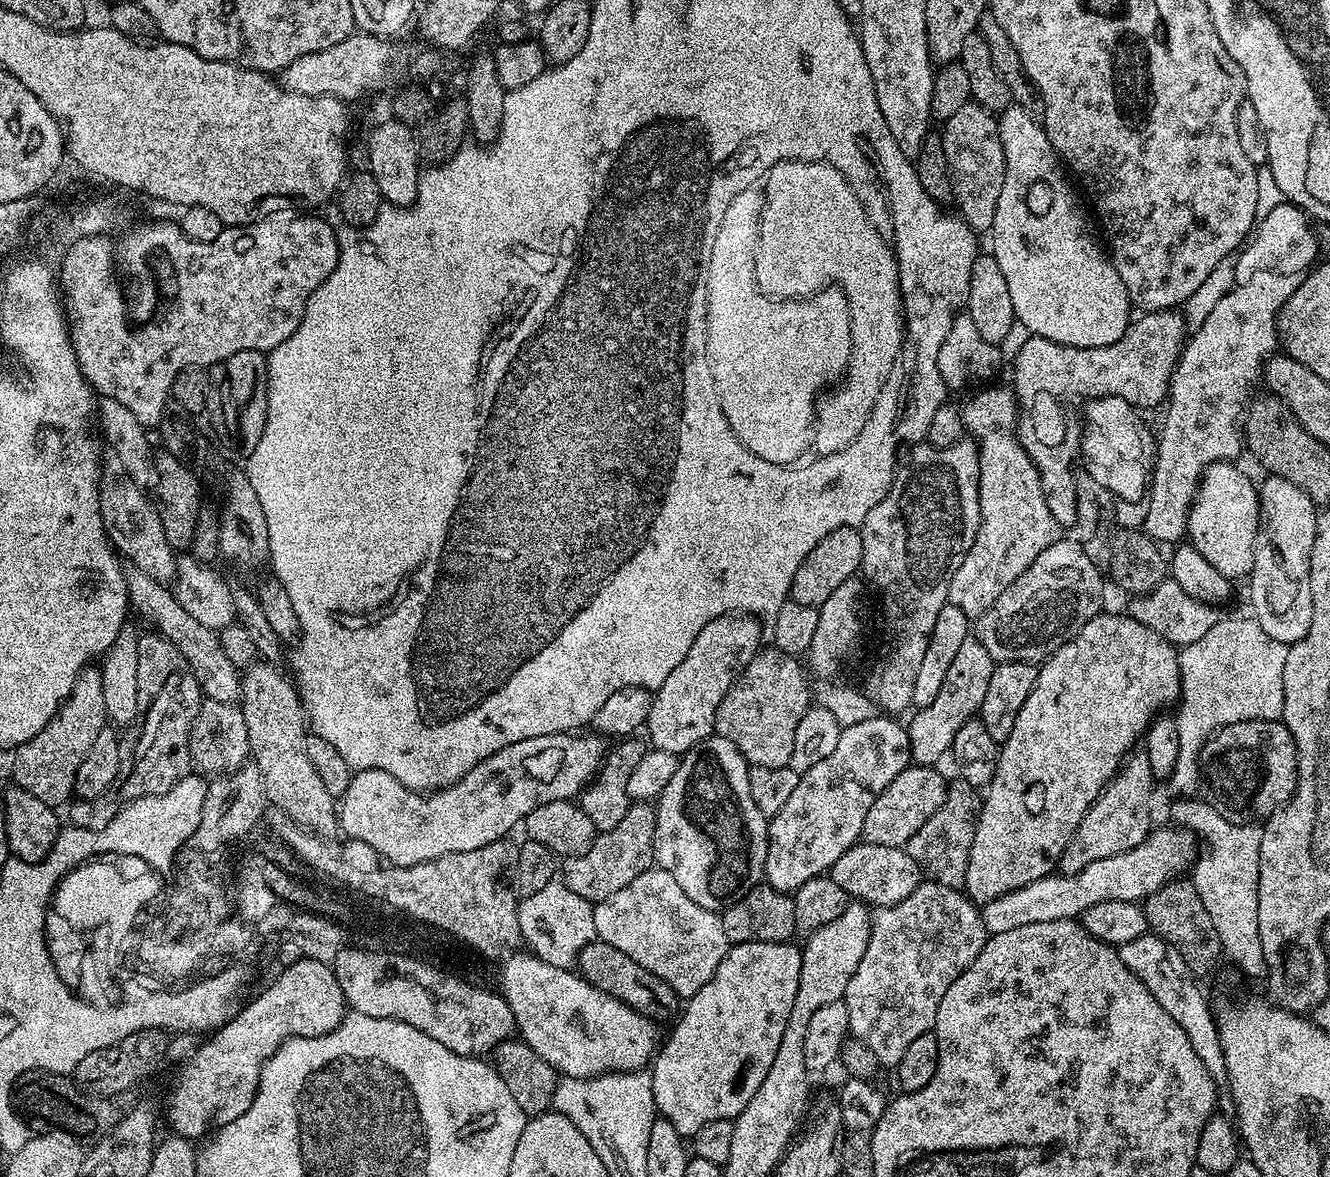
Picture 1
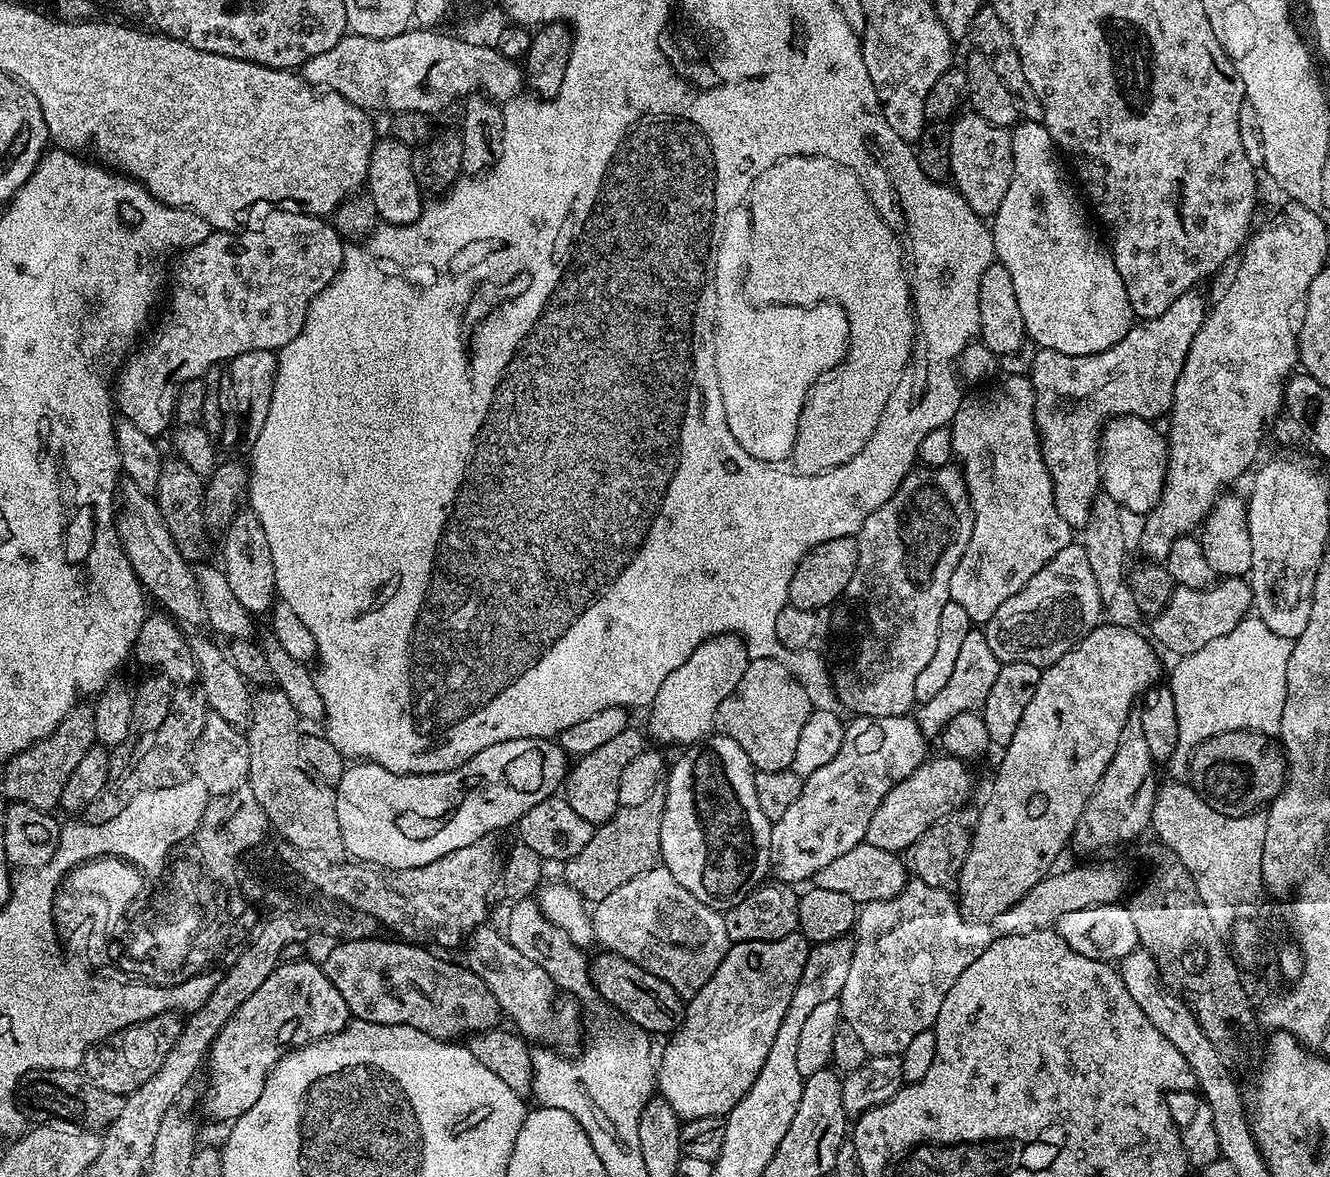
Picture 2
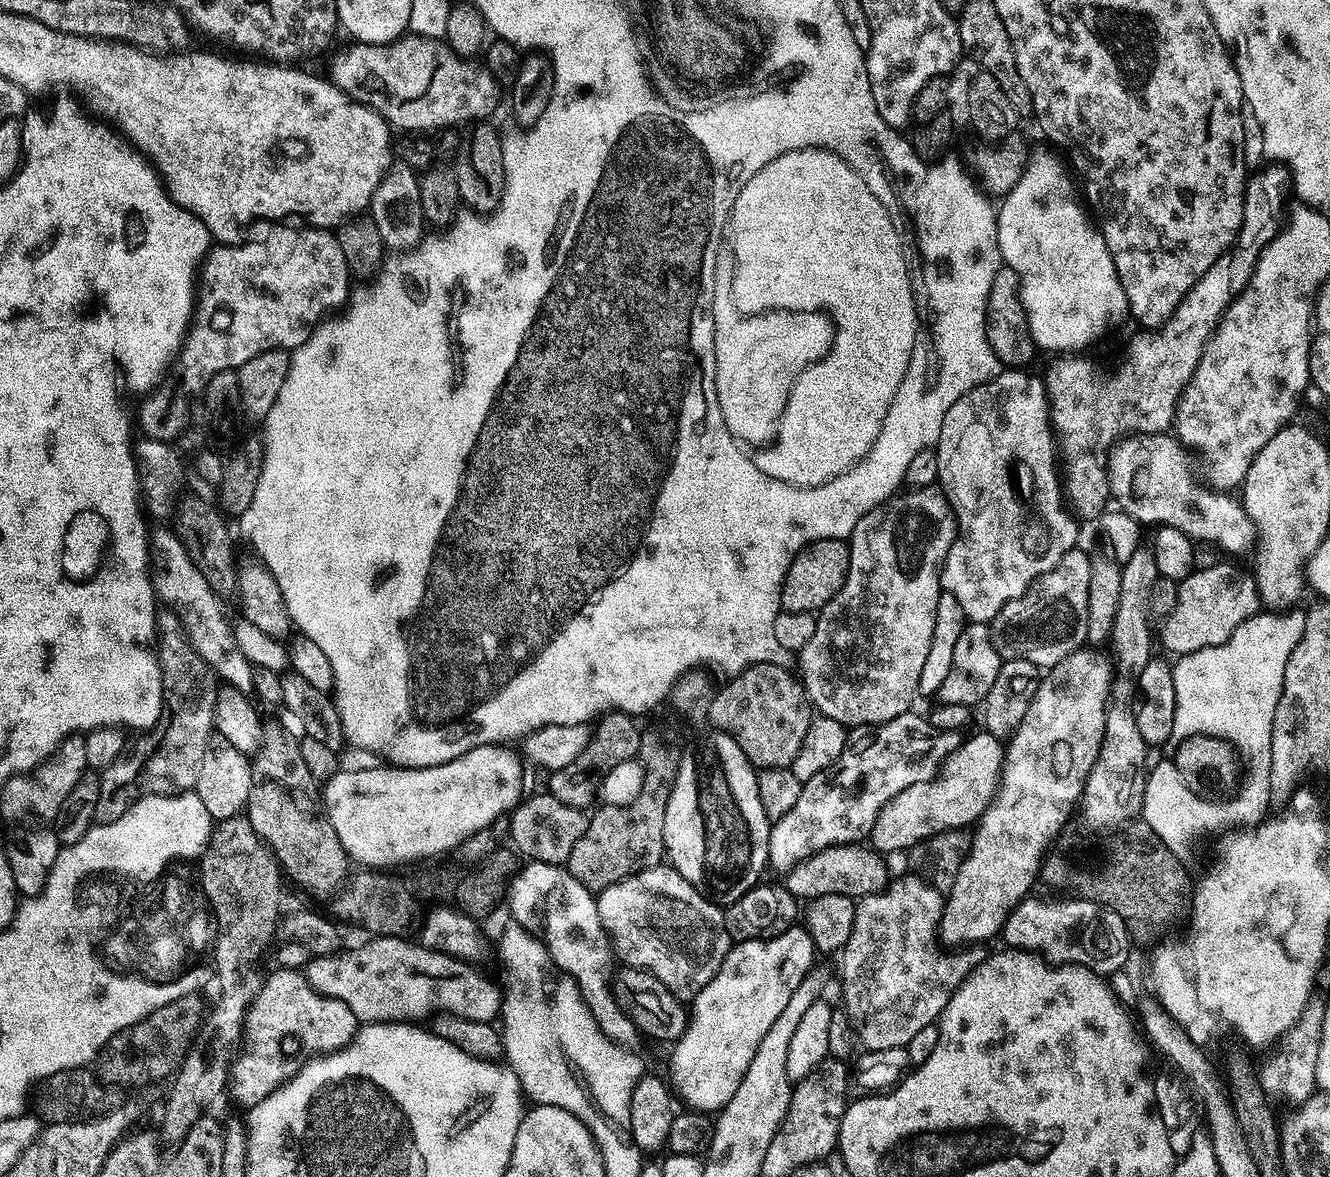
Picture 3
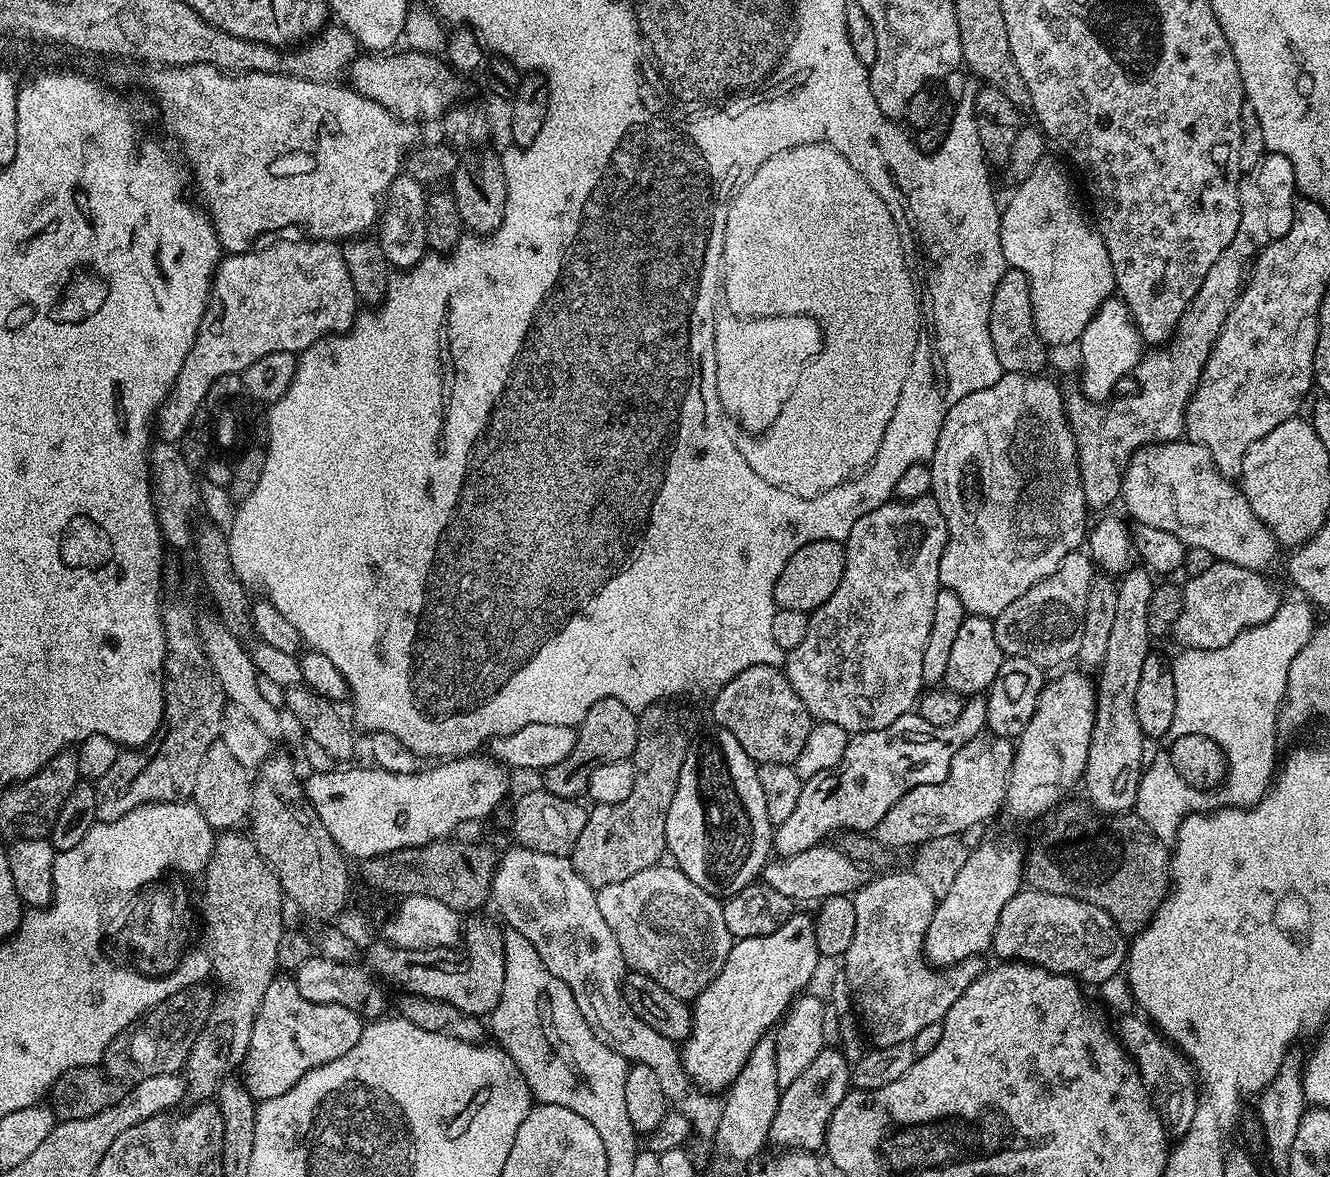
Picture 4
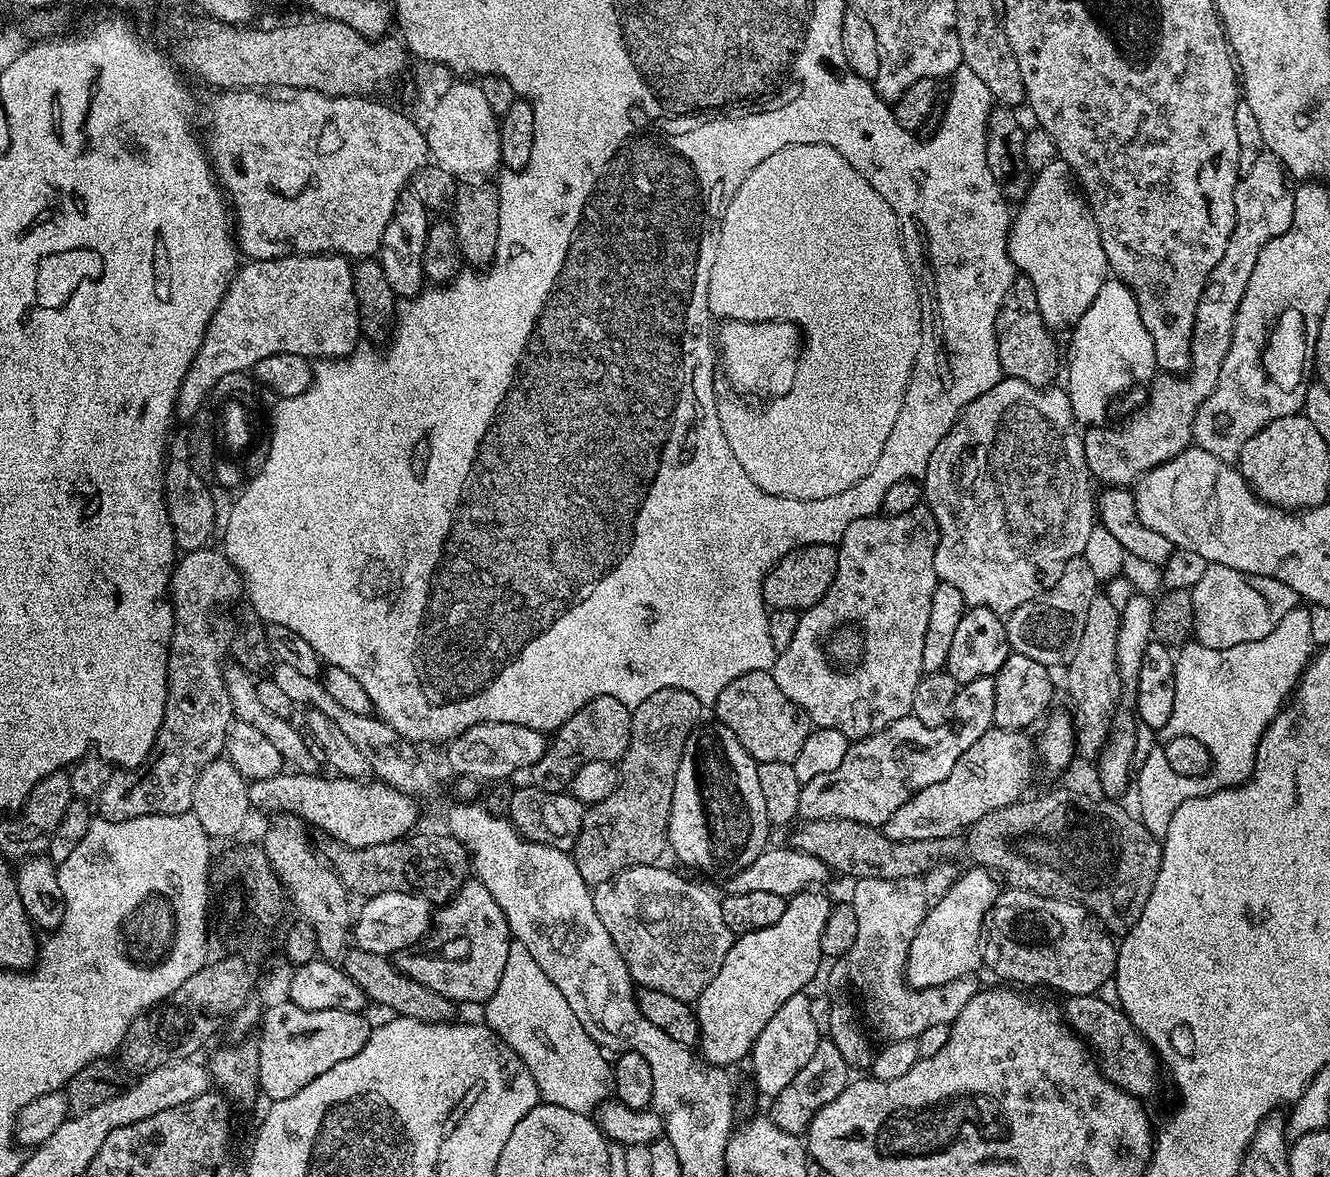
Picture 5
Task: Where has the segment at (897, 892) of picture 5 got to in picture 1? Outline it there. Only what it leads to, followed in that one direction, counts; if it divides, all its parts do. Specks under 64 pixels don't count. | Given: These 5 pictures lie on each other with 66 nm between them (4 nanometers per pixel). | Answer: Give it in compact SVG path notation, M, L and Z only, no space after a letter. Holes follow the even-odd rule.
M922 882L919 887L914 890L914 894L910 898L906 898L902 902L892 904L888 908L880 908L872 918L872 933L870 934L870 946L866 948L866 954L859 963L858 970L854 974L854 978L848 983L848 989L844 992L843 1002L848 1008L850 1018L854 1022L854 1032L864 1044L874 1052L875 1057L882 1066L895 1066L900 1063L900 1059L910 1044L916 1038L922 1038L927 1032L933 1031L936 1015L938 1014L938 1006L942 1002L942 998L946 994L946 990L950 990L950 986L959 978L966 969L973 964L978 958L980 951L984 949L986 933L984 931L984 923L980 917L977 905L968 899L967 895L961 890L947 888L944 885L935 882Z

